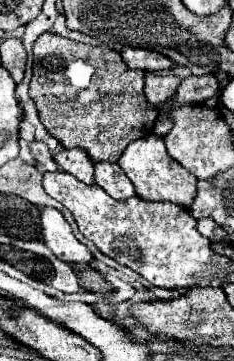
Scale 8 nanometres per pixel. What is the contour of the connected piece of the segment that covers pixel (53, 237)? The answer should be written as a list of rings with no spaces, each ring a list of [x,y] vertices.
[[[53,207],[41,209],[41,229],[43,229],[43,243],[65,263],[91,263],[93,255],[89,249],[79,243],[73,235],[71,225],[63,217],[61,211]]]

